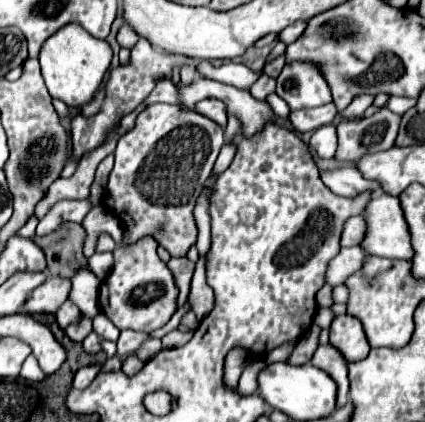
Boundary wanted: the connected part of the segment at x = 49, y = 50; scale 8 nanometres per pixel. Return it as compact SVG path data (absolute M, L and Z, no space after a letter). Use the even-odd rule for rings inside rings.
M68 24L60 32L56 32L56 36L50 36L50 40L44 42L38 60L42 66L42 76L50 96L56 100L62 100L70 108L80 108L94 100L110 68L112 48L108 46L106 40L98 40L90 36L78 24Z

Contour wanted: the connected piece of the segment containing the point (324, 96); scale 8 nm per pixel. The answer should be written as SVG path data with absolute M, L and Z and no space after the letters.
M292 62L286 64L278 76L276 94L290 106L290 110L316 108L332 102L330 88L316 64Z

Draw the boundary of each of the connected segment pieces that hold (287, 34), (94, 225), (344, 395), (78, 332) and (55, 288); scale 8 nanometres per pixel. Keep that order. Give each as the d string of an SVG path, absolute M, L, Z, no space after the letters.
M296 22L296 24L288 26L286 30L282 30L282 32L278 34L278 42L292 44L292 42L294 42L302 32L304 32L304 28L306 28L306 22Z
M94 206L94 208L88 212L88 216L84 218L82 226L84 226L86 232L88 232L88 240L86 240L88 256L94 254L98 234L108 232L108 234L120 244L120 240L122 240L122 232L124 232L122 226L120 226L120 222L116 220L116 216L114 216L112 212L108 212L108 210L104 210L102 206Z
M332 344L318 346L312 358L312 364L334 378L334 382L338 384L338 406L346 404L348 402L348 364L342 352L338 352L338 348L332 348Z
M84 318L80 326L68 326L68 328L66 328L66 336L68 336L72 342L76 342L76 344L80 344L90 332L92 332L92 324L90 324L88 318Z
M52 276L46 280L46 284L42 284L32 292L22 310L28 314L40 314L40 312L54 314L68 300L68 296L70 296L70 278Z

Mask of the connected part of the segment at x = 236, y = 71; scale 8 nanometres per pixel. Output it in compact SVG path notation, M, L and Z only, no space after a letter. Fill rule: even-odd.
M202 62L198 66L198 72L204 74L206 78L236 86L236 88L249 90L252 84L256 82L258 76L242 63L228 62L220 68L214 68L210 62Z

